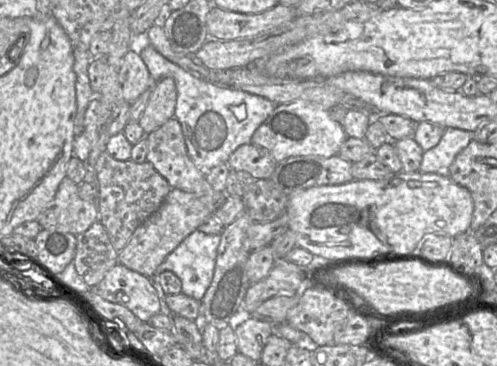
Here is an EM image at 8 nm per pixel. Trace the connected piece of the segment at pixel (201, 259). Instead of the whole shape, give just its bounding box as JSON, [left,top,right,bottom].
[155,229,220,301]

